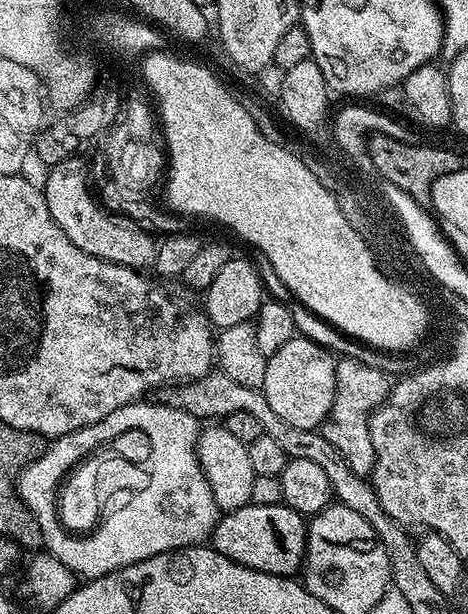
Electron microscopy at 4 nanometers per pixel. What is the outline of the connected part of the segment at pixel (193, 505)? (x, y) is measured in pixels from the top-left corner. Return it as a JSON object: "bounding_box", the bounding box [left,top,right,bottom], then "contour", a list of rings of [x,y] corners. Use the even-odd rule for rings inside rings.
{"bounding_box":[20,401,218,579],"contour":[[[148,401],[131,402],[110,412],[110,416],[102,416],[98,424],[86,424],[86,428],[51,439],[50,444],[45,445],[42,456],[20,473],[20,498],[34,520],[38,520],[38,528],[44,537],[43,549],[81,579],[101,578],[171,550],[207,543],[217,524],[218,507],[214,492],[210,492],[210,484],[196,455],[198,419],[178,407],[167,404],[155,406]],[[127,430],[141,430],[148,437],[148,446],[152,449],[153,479],[147,490],[140,497],[135,496],[132,506],[119,509],[111,521],[107,521],[101,534],[83,540],[68,538],[61,525],[56,523],[52,494],[56,492],[57,485],[62,484],[85,457],[94,452],[94,448],[115,443],[112,441]]]}

